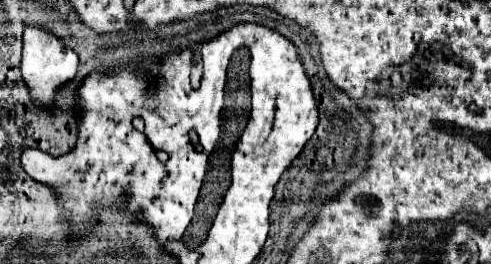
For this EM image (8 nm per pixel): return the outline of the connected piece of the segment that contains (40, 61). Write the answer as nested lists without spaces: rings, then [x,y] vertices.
[[[26,24],[20,72],[34,102],[38,102],[40,106],[52,106],[54,92],[76,76],[76,68],[78,68],[78,54],[74,50],[70,50],[58,36],[50,34],[46,28],[36,24]]]

